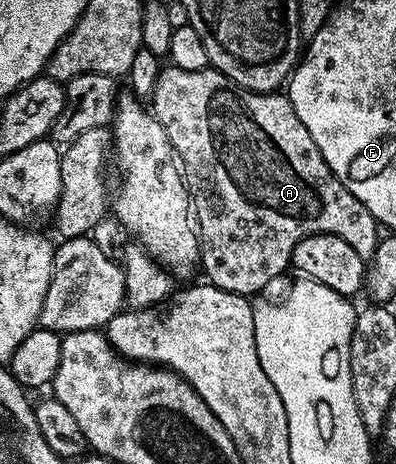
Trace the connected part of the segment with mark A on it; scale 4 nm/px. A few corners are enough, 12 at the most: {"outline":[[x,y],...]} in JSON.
{"outline":[[169,63],[152,112],[208,284],[254,295],[295,243],[366,259],[377,220],[284,92]]}

